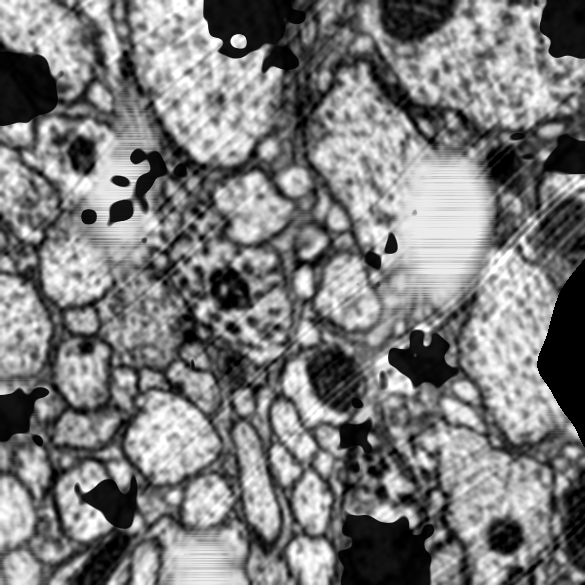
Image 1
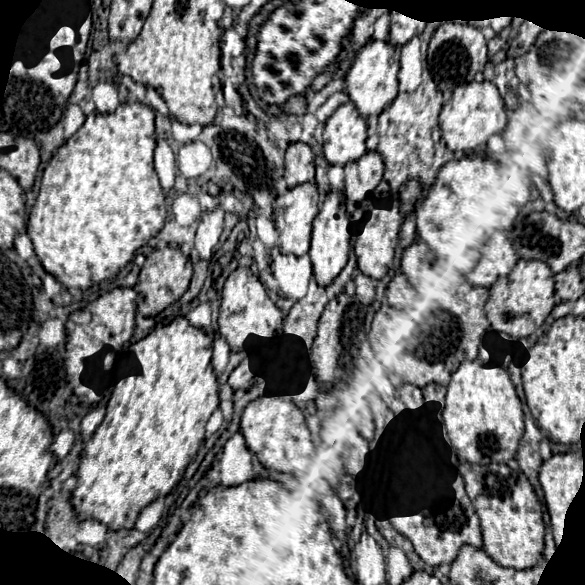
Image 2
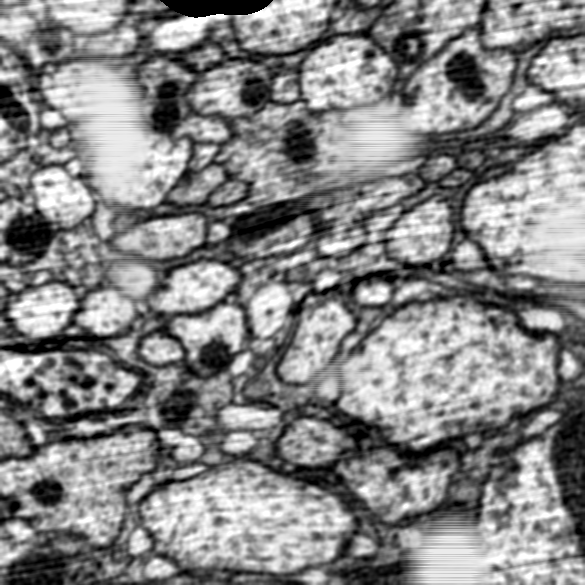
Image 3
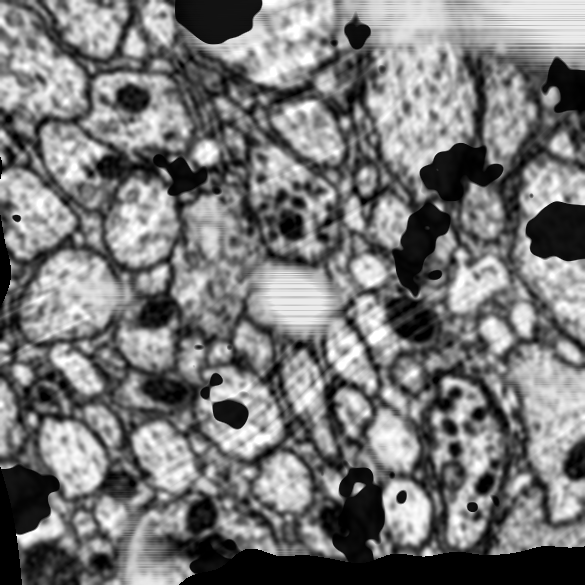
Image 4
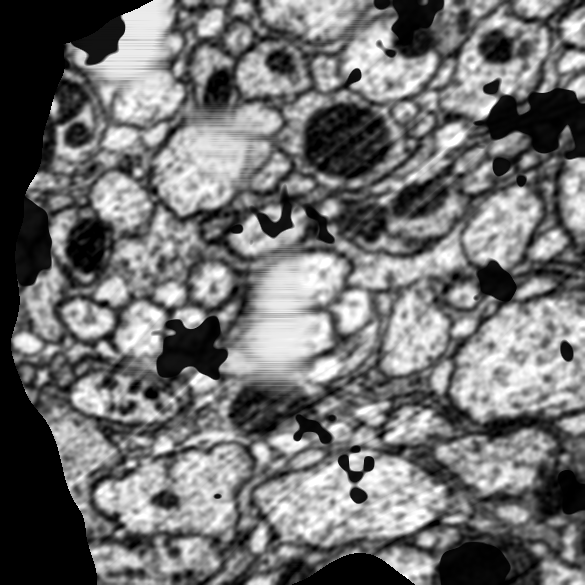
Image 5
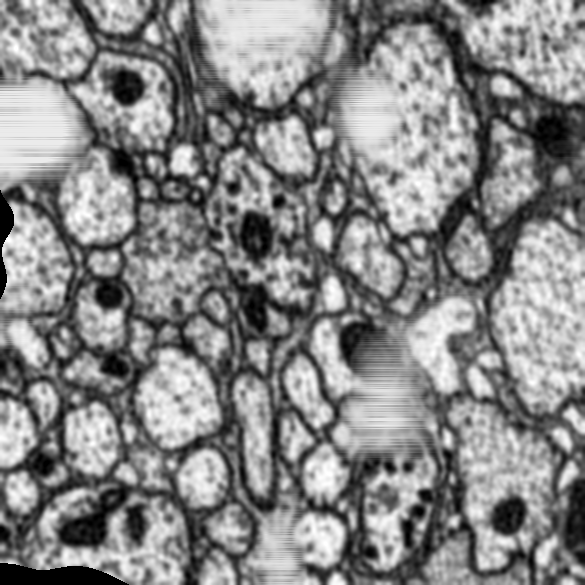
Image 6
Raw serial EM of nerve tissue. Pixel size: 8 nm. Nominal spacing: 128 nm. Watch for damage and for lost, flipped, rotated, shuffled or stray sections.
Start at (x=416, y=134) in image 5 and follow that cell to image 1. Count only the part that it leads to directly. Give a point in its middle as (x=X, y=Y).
(x=141, y=256)

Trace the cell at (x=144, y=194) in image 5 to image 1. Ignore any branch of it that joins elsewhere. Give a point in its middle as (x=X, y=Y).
(x=209, y=500)

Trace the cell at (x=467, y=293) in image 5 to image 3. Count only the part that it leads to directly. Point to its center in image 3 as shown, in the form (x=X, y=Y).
(x=375, y=291)

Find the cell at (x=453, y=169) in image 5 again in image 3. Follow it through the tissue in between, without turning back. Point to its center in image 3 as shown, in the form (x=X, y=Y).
(x=411, y=164)

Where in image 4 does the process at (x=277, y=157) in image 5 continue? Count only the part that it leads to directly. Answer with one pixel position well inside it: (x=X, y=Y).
(x=253, y=349)

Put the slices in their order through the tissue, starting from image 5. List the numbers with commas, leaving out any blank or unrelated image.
5, 2, 3, 4, 6, 1

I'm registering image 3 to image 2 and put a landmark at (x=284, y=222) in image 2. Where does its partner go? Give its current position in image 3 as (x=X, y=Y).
(x=227, y=345)

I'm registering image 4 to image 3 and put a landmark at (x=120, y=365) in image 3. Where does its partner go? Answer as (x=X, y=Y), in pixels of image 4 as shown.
(x=436, y=404)

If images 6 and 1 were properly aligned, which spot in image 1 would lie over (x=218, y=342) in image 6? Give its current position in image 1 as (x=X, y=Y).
(x=203, y=383)

